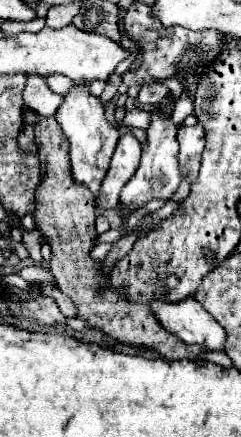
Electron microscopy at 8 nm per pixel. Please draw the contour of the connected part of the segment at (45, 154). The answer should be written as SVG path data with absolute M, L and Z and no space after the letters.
M40 117L34 123L36 143L38 143L38 159L42 179L36 189L36 211L34 223L36 229L50 241L52 247L52 263L50 271L56 277L56 283L62 293L66 293L78 305L78 319L86 321L92 327L102 329L112 339L134 345L134 347L148 347L164 355L168 361L178 359L198 359L206 353L206 347L200 345L186 345L176 335L170 335L162 329L156 321L154 313L148 305L130 303L124 295L126 287L114 287L108 275L102 275L102 267L90 257L92 247L96 245L96 201L94 195L80 183L72 179L70 171L70 155L68 155L68 139L60 131L56 117Z

